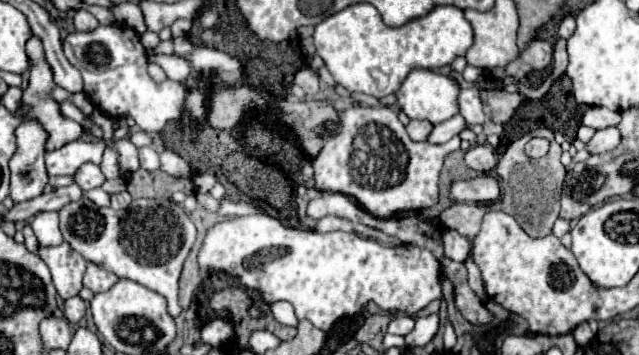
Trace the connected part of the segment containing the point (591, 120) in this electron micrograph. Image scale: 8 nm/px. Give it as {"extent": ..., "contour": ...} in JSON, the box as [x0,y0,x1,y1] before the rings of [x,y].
{"extent":[582,108,620,130],"contour":[[[588,108],[584,118],[582,118],[582,124],[588,126],[588,128],[594,128],[594,130],[604,130],[608,126],[616,126],[620,122],[620,114],[618,112],[612,112],[608,108]]]}

